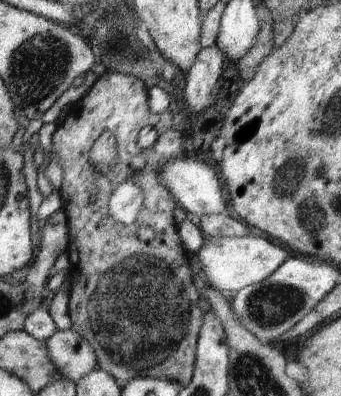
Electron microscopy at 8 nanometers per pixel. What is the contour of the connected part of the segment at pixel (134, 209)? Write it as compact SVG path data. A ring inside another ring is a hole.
M124 181L110 197L109 215L116 222L132 225L141 215L141 197L142 193L134 183Z

